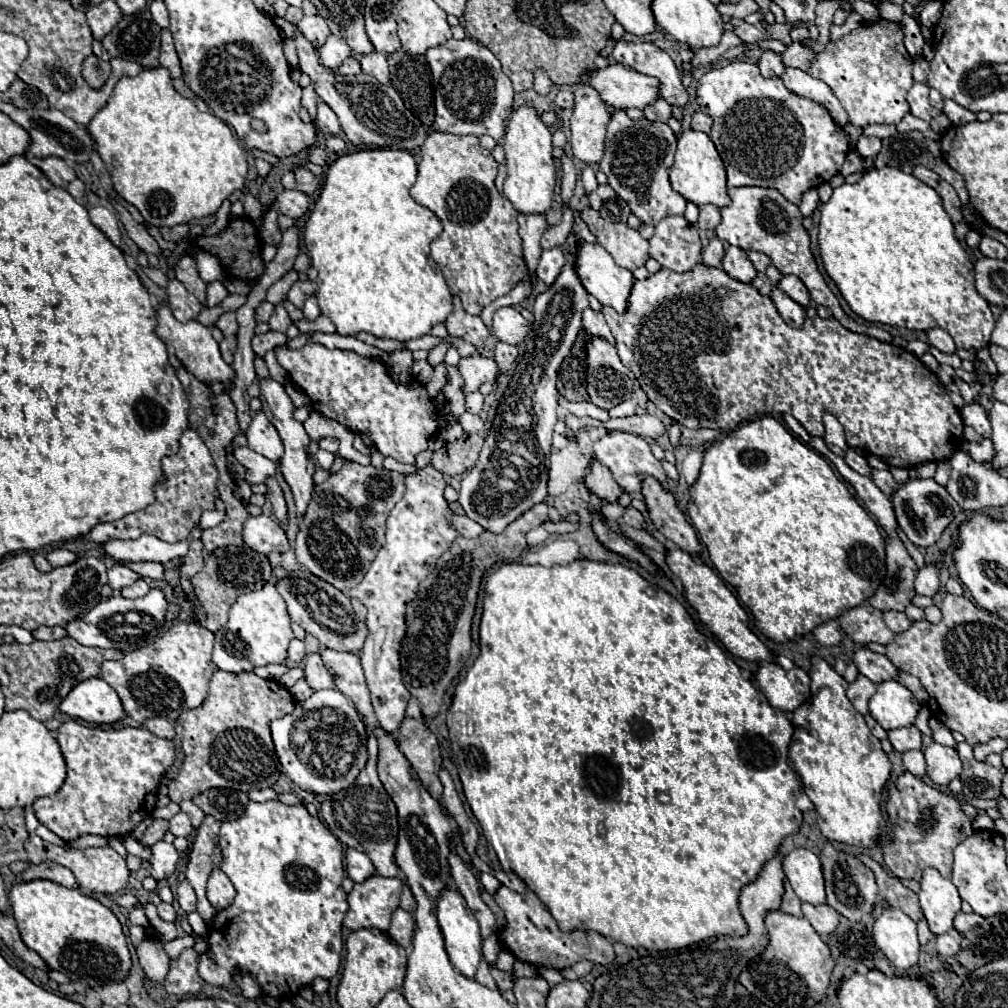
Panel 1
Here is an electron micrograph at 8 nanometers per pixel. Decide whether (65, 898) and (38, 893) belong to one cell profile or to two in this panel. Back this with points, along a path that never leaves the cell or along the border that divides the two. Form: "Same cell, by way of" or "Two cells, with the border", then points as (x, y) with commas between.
Same cell, by way of (52, 900)

